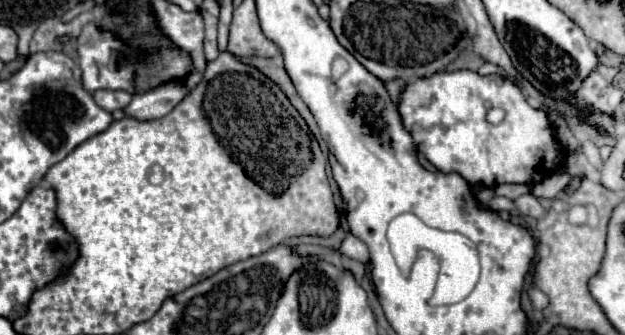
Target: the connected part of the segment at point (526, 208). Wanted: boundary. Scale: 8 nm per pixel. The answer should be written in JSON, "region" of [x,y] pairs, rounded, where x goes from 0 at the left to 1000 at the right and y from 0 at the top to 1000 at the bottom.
{"region":[[[837,579],[834,591],[824,597],[824,609],[827,609],[827,621],[834,627],[834,639],[840,639],[840,645],[862,651],[862,645],[872,639],[872,621],[869,621],[869,615],[862,609],[862,597],[859,597],[856,585],[850,585],[850,579]]]}

